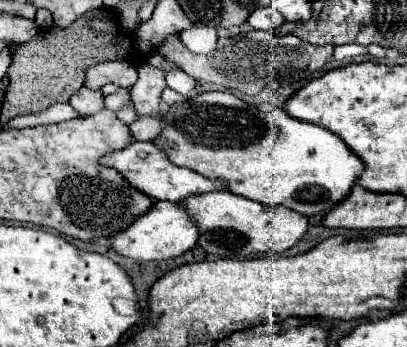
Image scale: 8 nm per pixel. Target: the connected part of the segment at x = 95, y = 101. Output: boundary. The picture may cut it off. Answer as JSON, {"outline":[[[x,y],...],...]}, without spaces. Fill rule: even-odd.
{"outline":[[[79,88],[69,98],[69,104],[79,112],[79,116],[93,116],[103,108],[103,94],[101,94],[101,90]]]}

